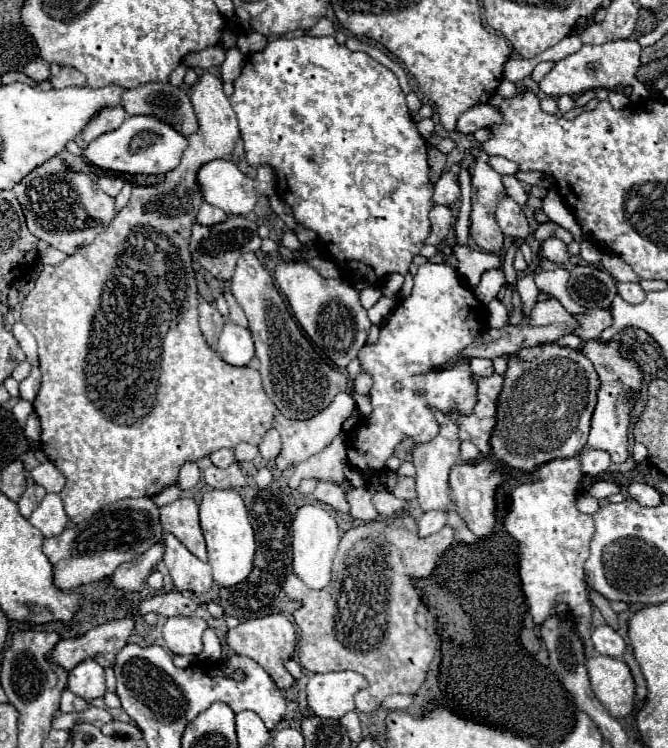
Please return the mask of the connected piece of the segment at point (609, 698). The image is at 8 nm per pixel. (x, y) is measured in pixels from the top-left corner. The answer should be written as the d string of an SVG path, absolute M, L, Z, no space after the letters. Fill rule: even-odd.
M592 655L586 667L596 699L612 717L626 717L634 709L634 681L628 665L622 659Z

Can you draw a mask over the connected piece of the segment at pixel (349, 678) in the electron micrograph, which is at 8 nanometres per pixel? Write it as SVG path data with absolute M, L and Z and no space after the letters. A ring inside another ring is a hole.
M354 671L310 675L306 685L308 707L322 719L340 719L354 711L354 695L366 687L366 679Z

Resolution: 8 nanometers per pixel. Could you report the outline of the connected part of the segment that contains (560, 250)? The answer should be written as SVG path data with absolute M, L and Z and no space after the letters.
M550 237L548 241L542 243L542 259L548 259L556 265L564 265L564 263L568 263L570 255L566 253L566 245L560 239Z

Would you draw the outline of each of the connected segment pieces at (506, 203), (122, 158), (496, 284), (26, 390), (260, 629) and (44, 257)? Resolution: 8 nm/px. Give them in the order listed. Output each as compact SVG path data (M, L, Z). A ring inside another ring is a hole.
M508 195L500 201L496 209L496 223L508 237L528 237L528 221L522 213L522 207Z
M136 115L128 117L118 129L96 137L92 143L88 143L86 149L82 149L82 155L90 165L104 171L130 175L160 175L172 171L180 163L186 143L188 139L184 135L178 135L178 131L174 131L172 127L166 127L166 123L158 123L158 119L150 119L148 115Z
M500 269L486 271L486 273L482 275L482 281L478 283L478 287L474 289L474 295L476 295L482 303L490 303L492 299L498 297L502 285L504 285L504 273L502 273Z
M32 365L32 373L20 383L20 397L26 401L34 401L40 391L40 367Z
M266 615L262 619L252 619L240 623L236 629L228 631L228 645L234 653L254 659L280 689L288 689L294 683L294 677L284 669L284 661L292 657L296 647L296 629L284 615Z
M46 247L46 249L40 251L40 261L42 261L42 263L54 265L54 263L60 263L60 261L64 261L64 259L66 259L66 255L64 255L62 251L54 249L54 247Z

